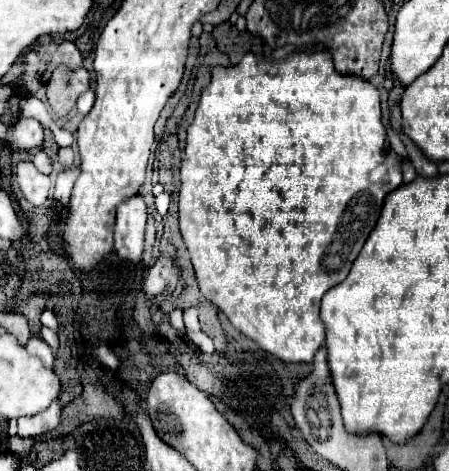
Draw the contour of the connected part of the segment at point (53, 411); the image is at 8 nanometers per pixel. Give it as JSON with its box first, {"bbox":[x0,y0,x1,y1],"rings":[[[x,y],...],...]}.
{"bbox":[18,401,60,437],"rings":[[[54,401],[46,411],[34,417],[20,417],[18,419],[18,435],[20,437],[36,437],[46,431],[52,431],[60,423],[60,401]]]}

